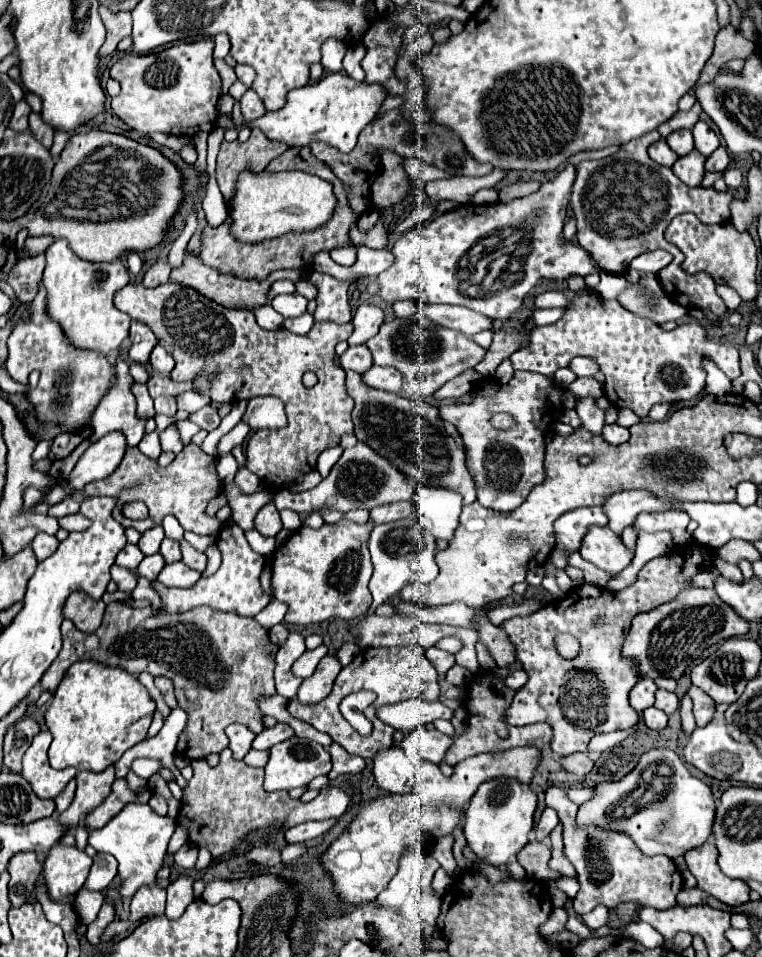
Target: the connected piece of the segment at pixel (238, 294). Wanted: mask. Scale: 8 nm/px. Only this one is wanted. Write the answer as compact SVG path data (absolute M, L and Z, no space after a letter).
M192 252L184 254L184 264L180 268L174 268L172 276L170 276L172 282L178 282L182 286L190 286L196 292L200 292L202 296L208 296L210 300L216 300L216 304L220 304L224 308L240 308L240 310L252 310L252 308L258 308L260 304L268 304L270 302L268 292L270 292L270 286L276 280L296 280L298 282L302 278L306 278L306 272L296 268L296 270L276 270L264 282L242 280L242 278L236 278L232 274L222 274L216 268L210 268L210 266L202 264L200 254L192 254Z

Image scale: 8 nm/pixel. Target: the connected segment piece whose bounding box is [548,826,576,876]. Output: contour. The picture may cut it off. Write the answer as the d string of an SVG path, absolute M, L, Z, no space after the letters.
M558 826L552 834L550 834L550 840L552 840L552 858L548 862L548 866L552 870L558 870L562 876L574 876L576 870L572 868L572 864L568 862L568 858L564 856L562 852L562 826Z

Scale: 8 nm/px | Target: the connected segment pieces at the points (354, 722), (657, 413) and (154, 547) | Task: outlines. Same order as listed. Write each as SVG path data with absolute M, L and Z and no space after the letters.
M362 690L362 692L354 692L348 694L342 702L340 702L340 712L342 716L350 722L350 726L358 732L358 734L370 734L372 732L372 722L364 716L364 710L376 700L374 692Z
M666 402L666 404L656 404L652 410L650 410L650 416L647 417L648 420L664 420L666 414L672 410L672 402Z
M156 526L156 528L152 528L152 530L146 530L146 532L142 534L140 542L138 542L138 548L140 548L146 556L156 554L156 552L160 550L160 542L162 542L162 538L164 538L164 530L162 530L162 526Z

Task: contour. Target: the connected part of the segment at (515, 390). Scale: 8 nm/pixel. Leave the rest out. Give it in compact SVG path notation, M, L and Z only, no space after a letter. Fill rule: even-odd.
M518 370L508 384L500 384L494 378L484 380L476 388L476 398L470 404L444 404L440 416L456 426L466 446L466 466L478 488L478 502L484 508L496 512L516 510L530 490L544 482L544 428L548 428L562 412L562 388L548 376L536 372ZM498 412L506 412L514 418L514 426L508 430L494 428L490 418Z

